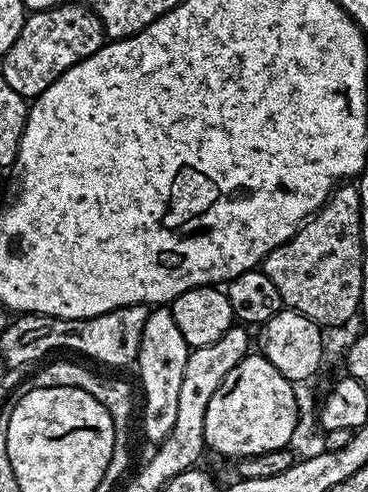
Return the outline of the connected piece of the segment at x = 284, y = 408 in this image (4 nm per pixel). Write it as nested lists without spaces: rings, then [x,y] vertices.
[[[259,352],[245,355],[215,388],[215,396],[207,403],[207,420],[203,420],[205,445],[232,460],[283,450],[290,445],[297,430],[297,394],[289,382]]]

